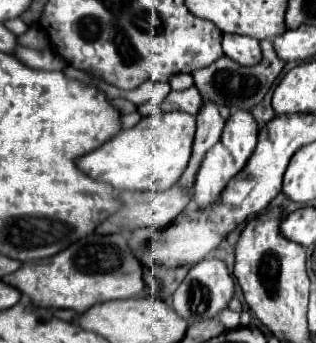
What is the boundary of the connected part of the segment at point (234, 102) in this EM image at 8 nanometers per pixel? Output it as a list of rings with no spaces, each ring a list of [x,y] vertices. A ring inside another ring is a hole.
[[[262,41],[260,65],[244,67],[244,65],[238,65],[236,61],[232,61],[228,57],[220,57],[218,61],[214,61],[214,65],[210,65],[208,69],[198,69],[192,77],[194,77],[194,83],[196,83],[196,87],[204,99],[216,103],[218,107],[226,105],[232,113],[236,113],[240,109],[250,111],[254,105],[258,105],[264,99],[264,95],[268,93],[268,89],[272,87],[272,83],[276,81],[276,77],[280,75],[282,67],[284,67],[284,61],[280,61],[276,57],[272,43]]]

